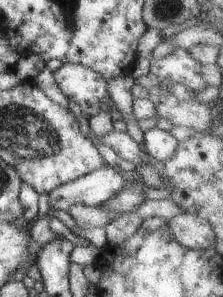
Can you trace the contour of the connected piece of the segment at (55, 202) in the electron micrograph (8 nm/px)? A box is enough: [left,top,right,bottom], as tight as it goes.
[49,166,137,211]

